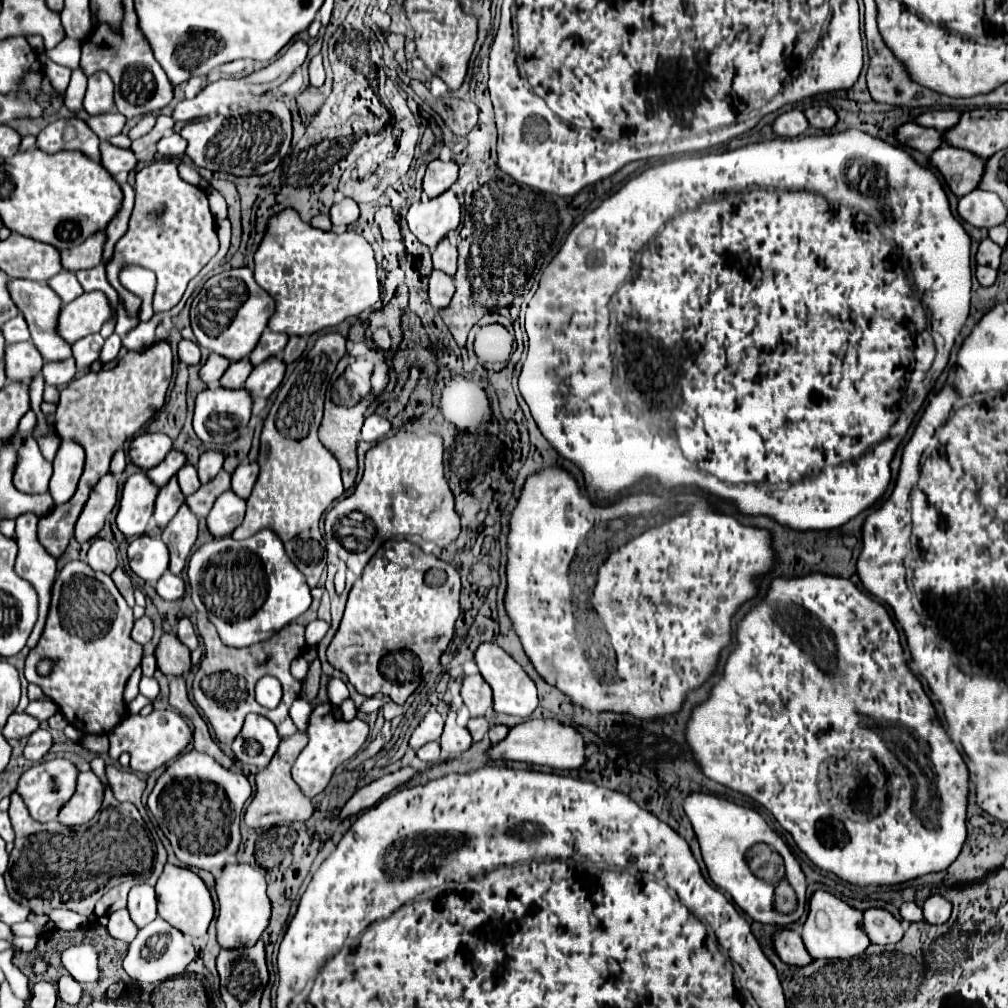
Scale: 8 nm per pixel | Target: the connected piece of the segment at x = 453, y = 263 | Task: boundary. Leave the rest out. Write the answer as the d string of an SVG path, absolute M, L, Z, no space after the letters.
M441 240L441 244L435 248L435 254L433 254L433 268L435 270L445 270L447 274L455 276L455 270L457 270L457 248L451 246L445 240Z

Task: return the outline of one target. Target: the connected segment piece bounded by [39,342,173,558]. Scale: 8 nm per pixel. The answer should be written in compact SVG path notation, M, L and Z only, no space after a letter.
M157 342L143 352L127 352L113 368L87 372L85 376L73 380L65 390L61 390L61 400L55 410L55 430L63 434L75 434L73 440L85 448L85 468L83 478L75 496L47 512L39 518L39 542L53 556L63 556L75 530L75 522L99 478L109 472L109 462L113 454L123 446L127 438L139 432L165 404L167 388L173 380L173 354L169 342Z

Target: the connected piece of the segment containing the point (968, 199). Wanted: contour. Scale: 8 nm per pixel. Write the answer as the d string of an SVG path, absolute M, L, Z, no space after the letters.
M973 190L957 204L959 216L975 228L993 228L1007 218L1007 206L997 194L985 190Z

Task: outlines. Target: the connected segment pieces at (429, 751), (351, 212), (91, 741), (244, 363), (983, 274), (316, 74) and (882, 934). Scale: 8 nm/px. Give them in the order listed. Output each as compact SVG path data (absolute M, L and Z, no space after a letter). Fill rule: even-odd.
M431 742L431 744L425 744L423 748L417 750L417 758L421 762L435 762L439 760L439 742Z
M345 198L337 204L333 204L329 217L332 222L332 230L339 233L341 228L345 229L359 218L360 210L358 204L351 198ZM338 230L338 231L337 231Z
M87 734L79 740L79 744L89 750L91 754L97 754L97 756L103 756L107 754L109 750L109 742L107 742L107 736L93 736L93 734Z
M241 358L237 362L233 362L227 372L221 378L221 386L225 388L243 388L243 382L247 380L247 376L251 374L253 364L249 358Z
M977 266L977 268L975 268L975 276L977 276L977 280L979 280L981 286L991 286L991 284L995 282L997 272L991 270L989 266Z
M315 56L309 62L309 81L311 86L323 86L325 70L323 70L322 56Z
M885 908L863 910L861 928L873 944L895 944L903 938L901 922Z

